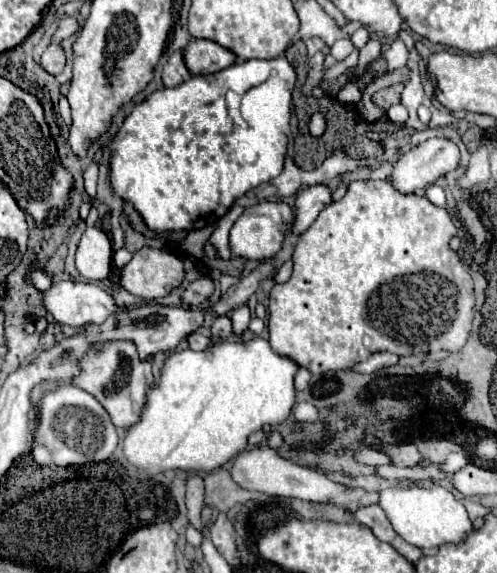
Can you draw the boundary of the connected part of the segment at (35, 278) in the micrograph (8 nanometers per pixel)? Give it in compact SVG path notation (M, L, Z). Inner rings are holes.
M32 271L32 273L30 273L30 283L32 283L40 293L50 287L50 279L48 279L48 275L44 275L44 271Z

